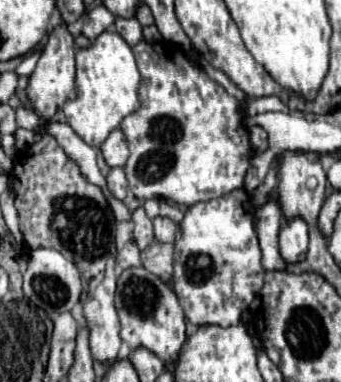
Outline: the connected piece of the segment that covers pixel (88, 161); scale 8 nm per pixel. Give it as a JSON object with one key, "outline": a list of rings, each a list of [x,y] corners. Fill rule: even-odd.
{"outline":[[[49,122],[47,124],[47,132],[55,136],[55,140],[59,142],[59,146],[65,150],[65,154],[69,158],[73,158],[79,166],[81,172],[85,174],[85,178],[101,188],[105,188],[105,178],[101,176],[97,162],[95,162],[95,152],[91,146],[87,146],[73,130],[69,124],[65,122]]]}

